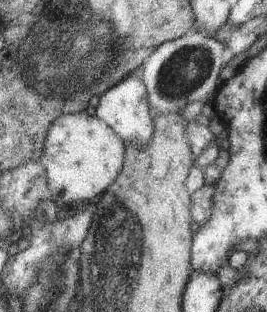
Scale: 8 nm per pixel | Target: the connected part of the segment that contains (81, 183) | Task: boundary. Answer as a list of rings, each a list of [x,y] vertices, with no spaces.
[[[82,111],[63,113],[54,120],[45,140],[40,163],[46,172],[54,201],[93,203],[120,176],[124,158],[125,141],[103,120]]]

